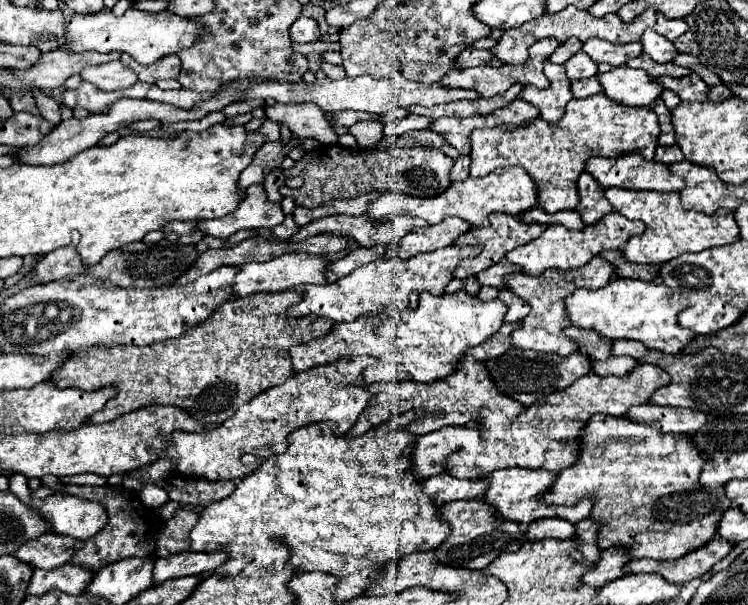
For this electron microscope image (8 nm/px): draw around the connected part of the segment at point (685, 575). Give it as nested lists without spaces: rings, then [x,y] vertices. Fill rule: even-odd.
[[[724,537],[712,539],[708,545],[696,549],[696,553],[688,553],[686,557],[680,557],[676,561],[632,561],[630,567],[634,573],[640,571],[652,571],[660,573],[668,583],[684,585],[692,579],[698,579],[706,575],[720,559],[724,559],[730,553],[732,545],[724,541]]]

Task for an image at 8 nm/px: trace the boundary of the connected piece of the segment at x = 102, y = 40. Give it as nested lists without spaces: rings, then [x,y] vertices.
[[[130,7],[120,17],[116,17],[112,11],[100,11],[96,15],[74,15],[66,25],[66,45],[70,51],[122,51],[132,55],[140,63],[152,63],[164,55],[188,49],[198,39],[200,27],[194,17],[176,17],[176,13],[168,11],[148,13],[134,7]]]

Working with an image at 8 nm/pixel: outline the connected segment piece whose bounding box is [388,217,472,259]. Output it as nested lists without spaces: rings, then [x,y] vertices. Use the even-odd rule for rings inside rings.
[[[446,217],[438,225],[410,231],[402,239],[402,243],[398,243],[388,253],[388,257],[408,259],[408,257],[414,257],[416,253],[428,253],[428,251],[434,251],[434,249],[440,249],[440,247],[448,247],[462,233],[466,233],[470,229],[472,229],[472,225],[468,225],[468,221],[464,221],[464,219],[460,219],[460,217]]]

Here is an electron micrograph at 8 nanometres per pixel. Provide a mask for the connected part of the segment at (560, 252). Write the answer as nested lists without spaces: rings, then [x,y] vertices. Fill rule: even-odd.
[[[612,211],[600,223],[588,225],[582,231],[568,231],[566,227],[550,225],[550,227],[546,227],[546,231],[536,241],[530,241],[528,245],[522,245],[520,249],[514,249],[512,253],[506,255],[506,259],[510,263],[520,265],[528,275],[540,275],[550,267],[566,271],[566,269],[586,265],[592,257],[596,257],[604,249],[620,249],[622,251],[624,245],[628,243],[628,239],[634,237],[634,235],[644,233],[644,229],[646,229],[646,225],[642,221],[632,221],[632,219],[626,219],[624,215]]]

